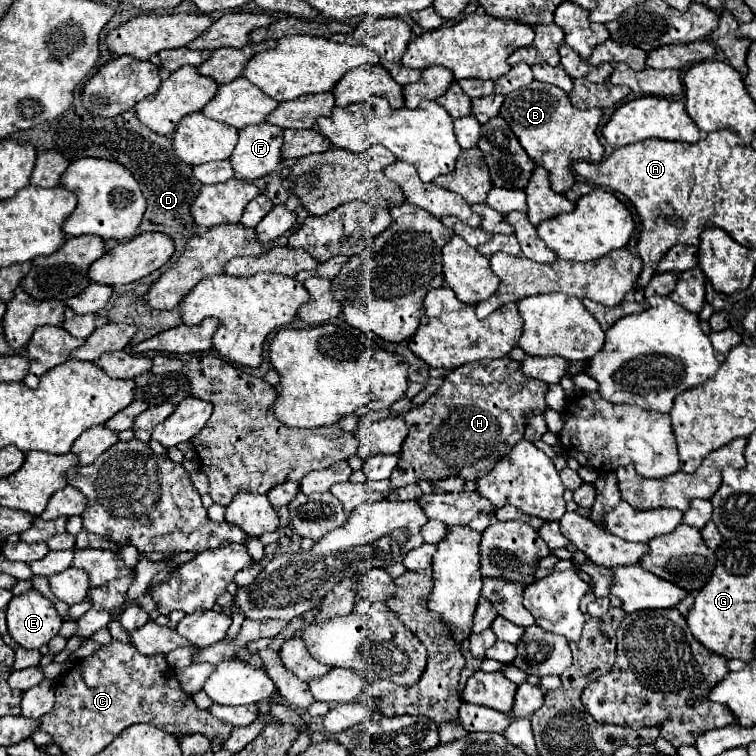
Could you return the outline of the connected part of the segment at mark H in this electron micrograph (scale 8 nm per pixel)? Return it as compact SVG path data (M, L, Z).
M508 355L496 361L462 365L444 377L440 389L426 403L412 407L404 415L410 433L402 445L400 465L392 471L390 491L422 479L462 477L468 481L490 473L524 437L526 417L548 411L548 383L528 377L520 365Z

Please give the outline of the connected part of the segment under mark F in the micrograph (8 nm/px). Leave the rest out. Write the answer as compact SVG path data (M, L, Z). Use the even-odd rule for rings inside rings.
M270 123L240 129L240 141L230 157L238 179L254 181L274 173L282 161L284 137L280 127Z

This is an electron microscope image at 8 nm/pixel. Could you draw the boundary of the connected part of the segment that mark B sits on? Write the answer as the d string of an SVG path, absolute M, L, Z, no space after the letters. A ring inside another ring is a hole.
M532 81L532 85L508 93L500 109L500 115L510 123L514 135L518 137L528 157L550 173L550 183L556 193L566 193L568 189L572 189L574 161L582 159L596 163L604 155L604 147L598 139L602 109L582 111L574 107L568 95L562 89L556 89L556 85L544 85L540 81Z

